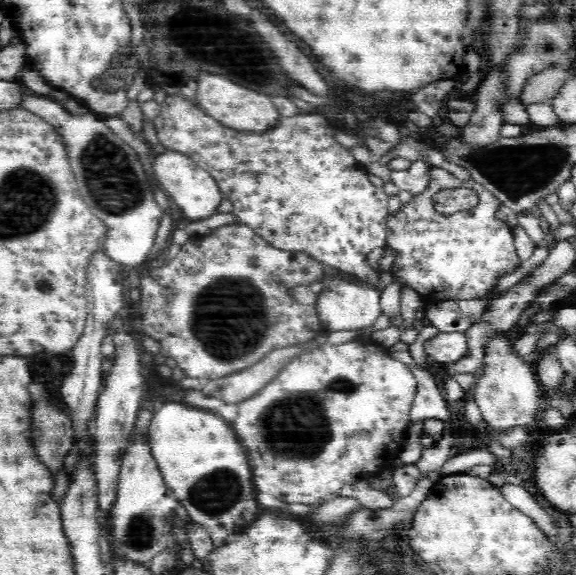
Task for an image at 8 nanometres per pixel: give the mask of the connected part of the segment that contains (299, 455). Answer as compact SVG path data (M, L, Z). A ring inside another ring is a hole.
M359 338L344 341L344 343L334 347L322 346L317 350L303 351L300 355L294 355L270 382L267 382L266 385L262 386L262 389L258 390L258 393L236 405L238 417L236 423L234 423L234 431L240 437L240 443L244 445L246 455L248 455L248 463L250 463L250 469L252 469L252 479L254 479L254 485L258 489L255 492L270 493L284 503L313 505L329 493L338 494L344 486L351 486L371 476L378 475L391 464L406 444L408 421L410 421L412 402L417 396L417 389L418 379L414 378L413 373L406 365L394 360L382 346L362 343Z

